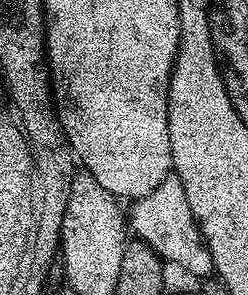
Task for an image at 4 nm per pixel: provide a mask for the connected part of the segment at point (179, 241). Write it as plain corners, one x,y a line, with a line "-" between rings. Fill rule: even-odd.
169,174
163,181
159,181
157,189
147,193
147,197
136,200
130,207
133,208
127,211
128,230
150,246
166,264
174,263
189,275
214,274
211,253
205,247
201,230
191,213
191,205
187,205
187,193
183,193
183,181
179,181
177,175

